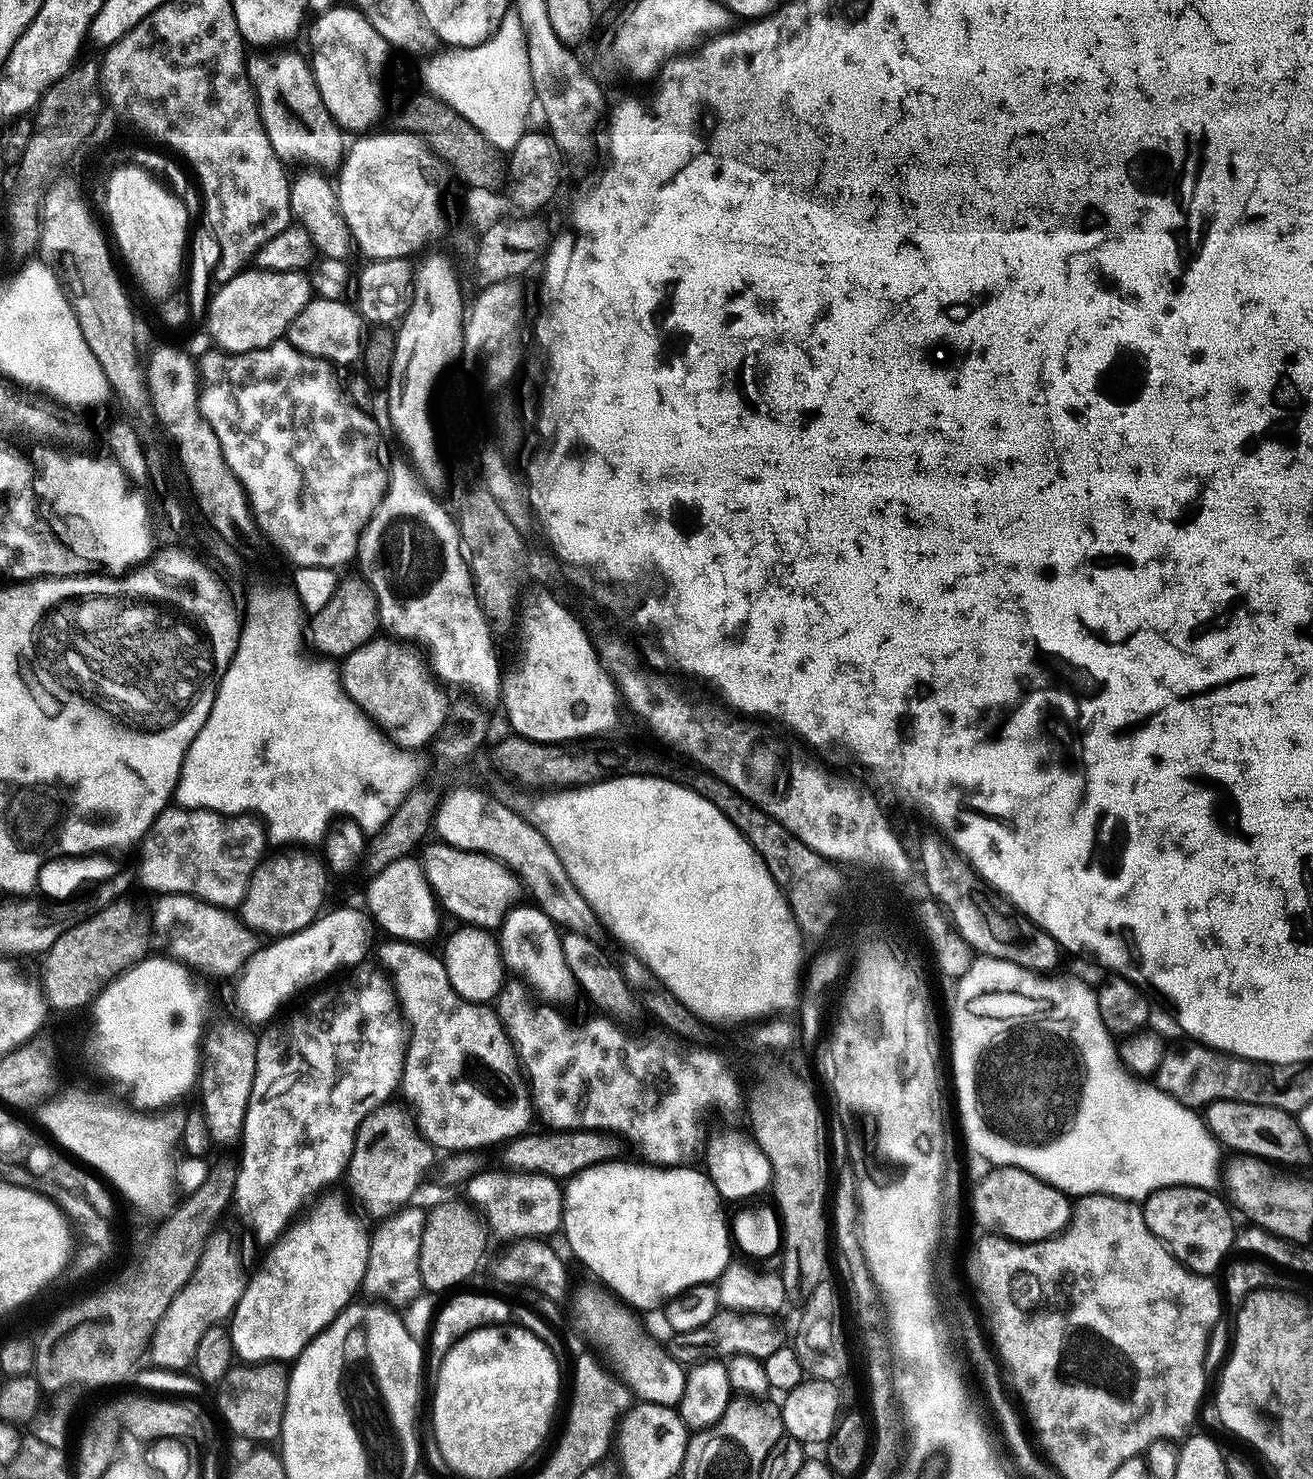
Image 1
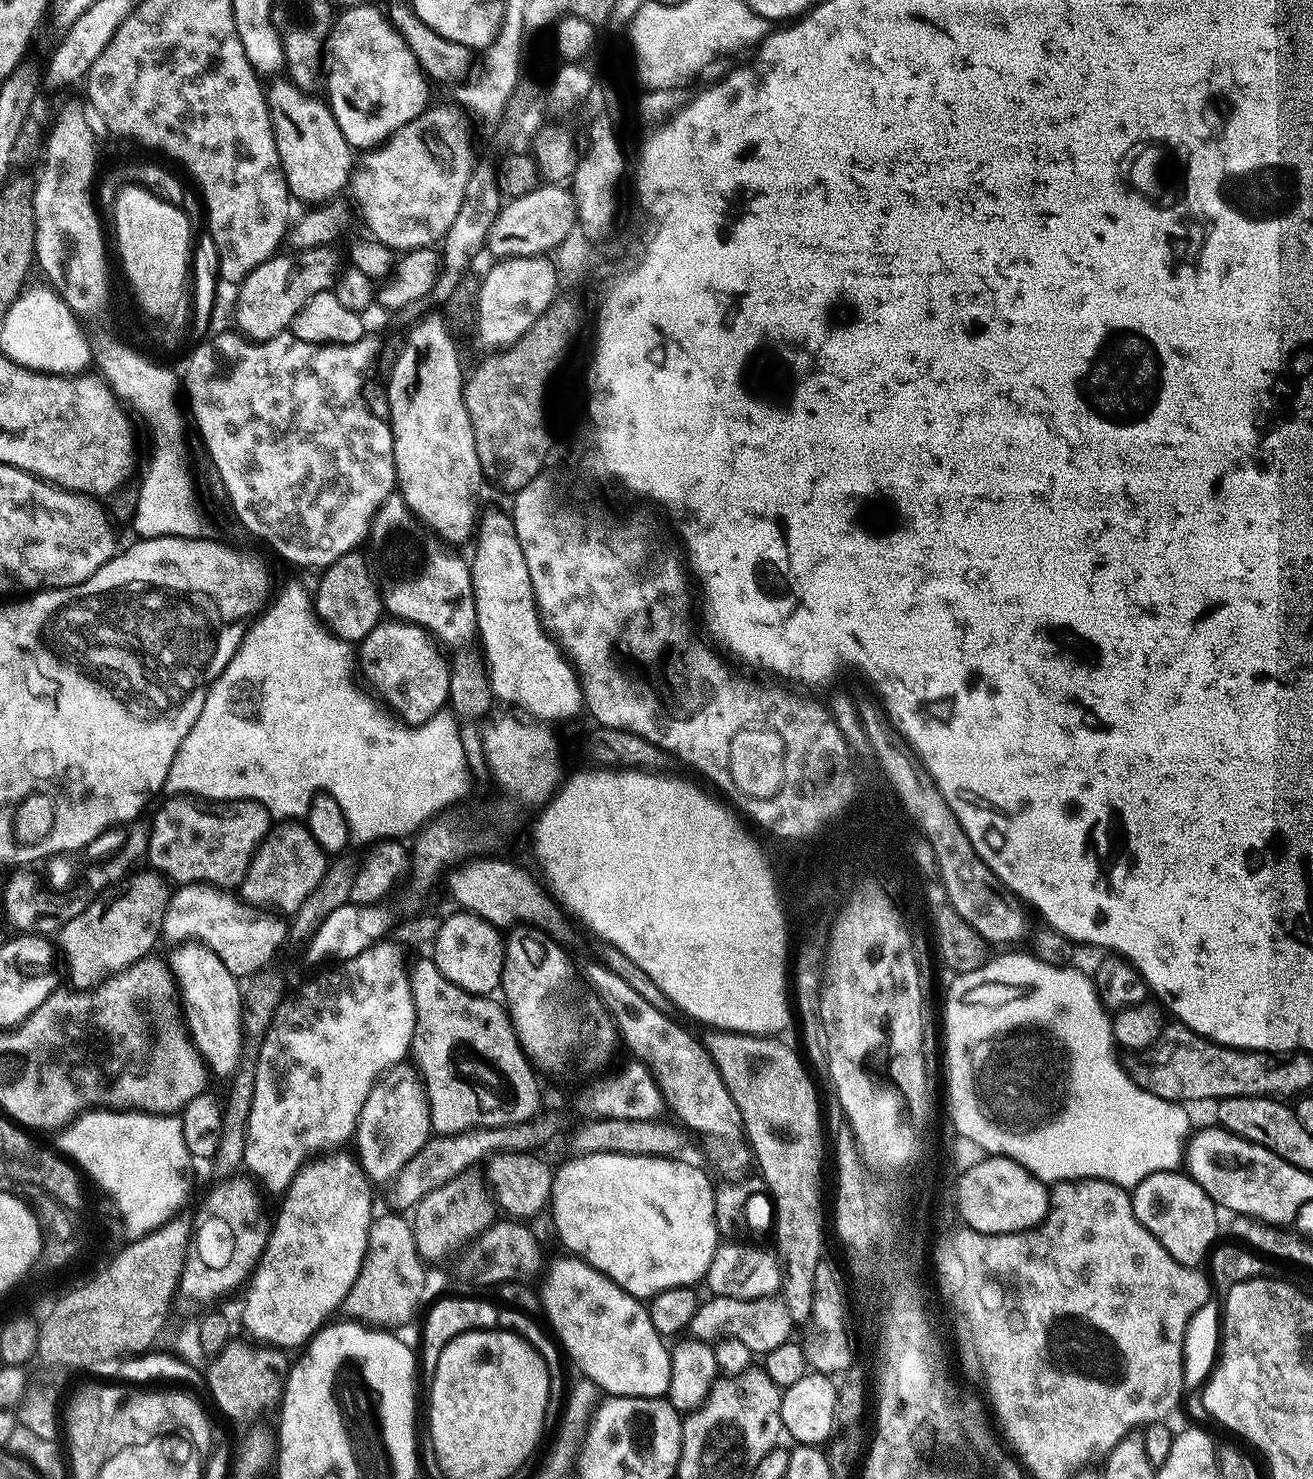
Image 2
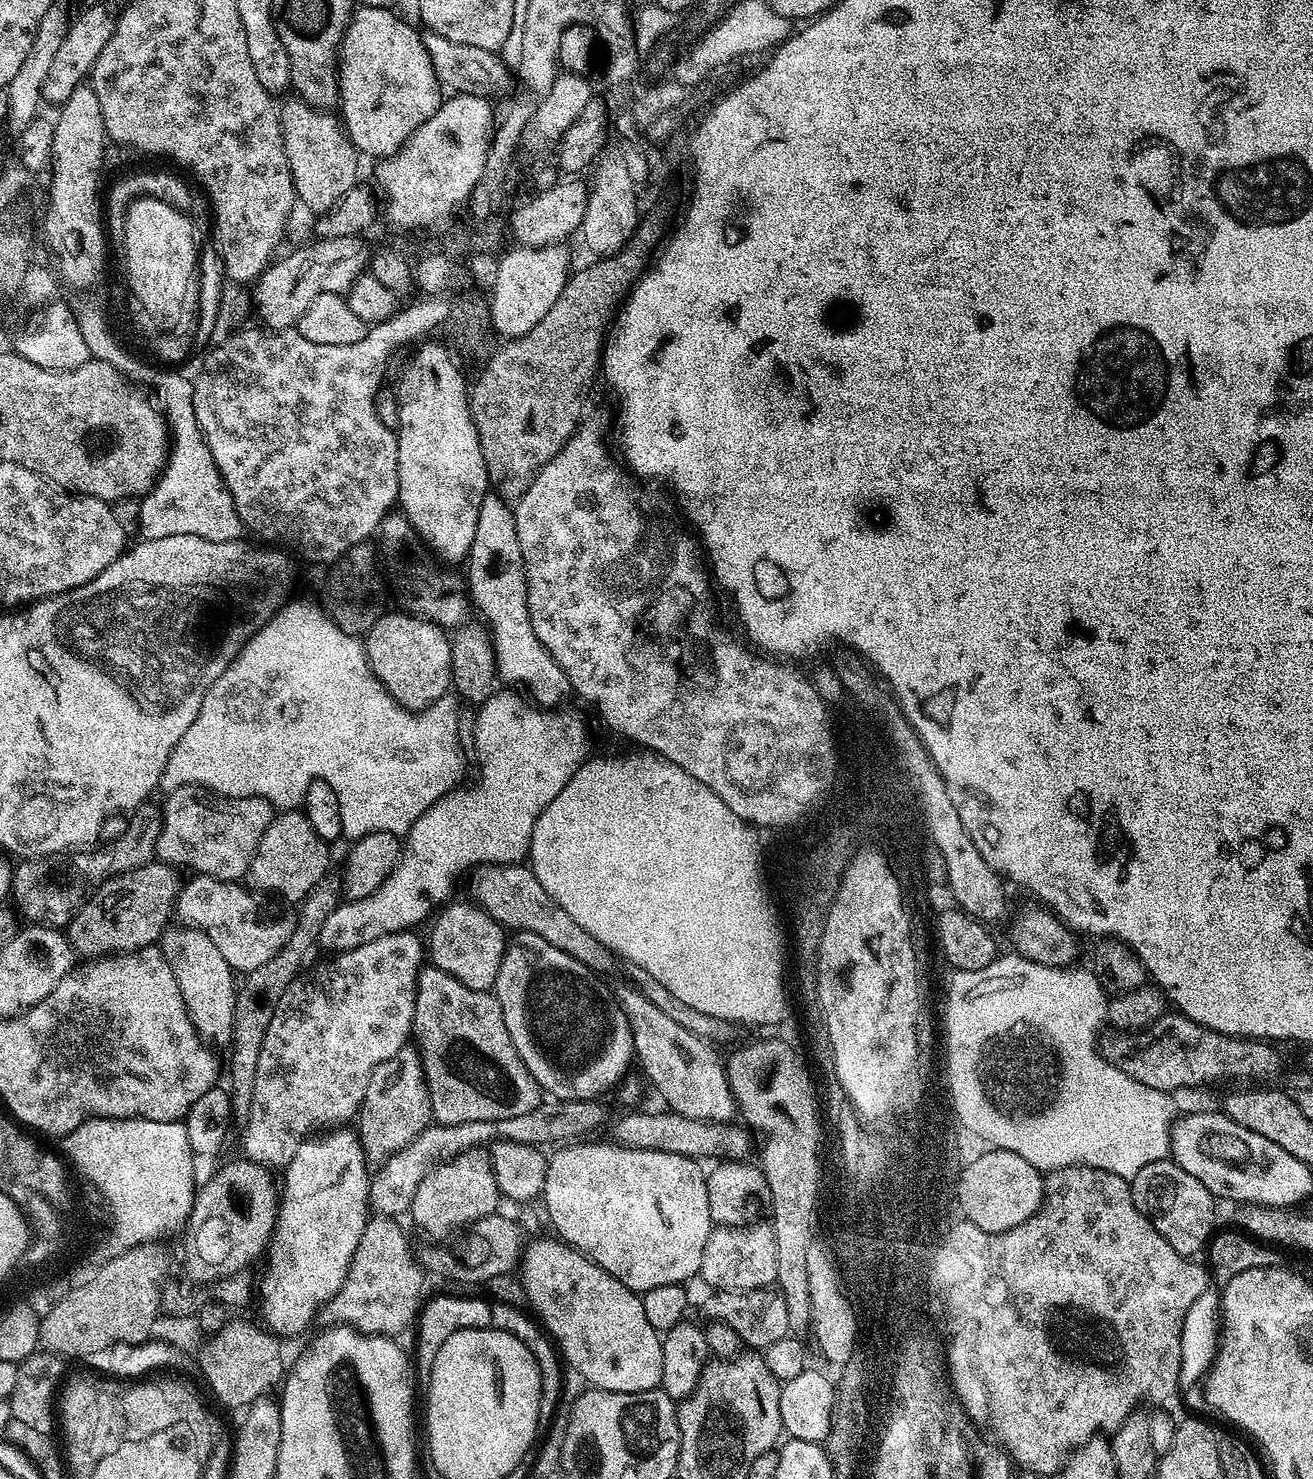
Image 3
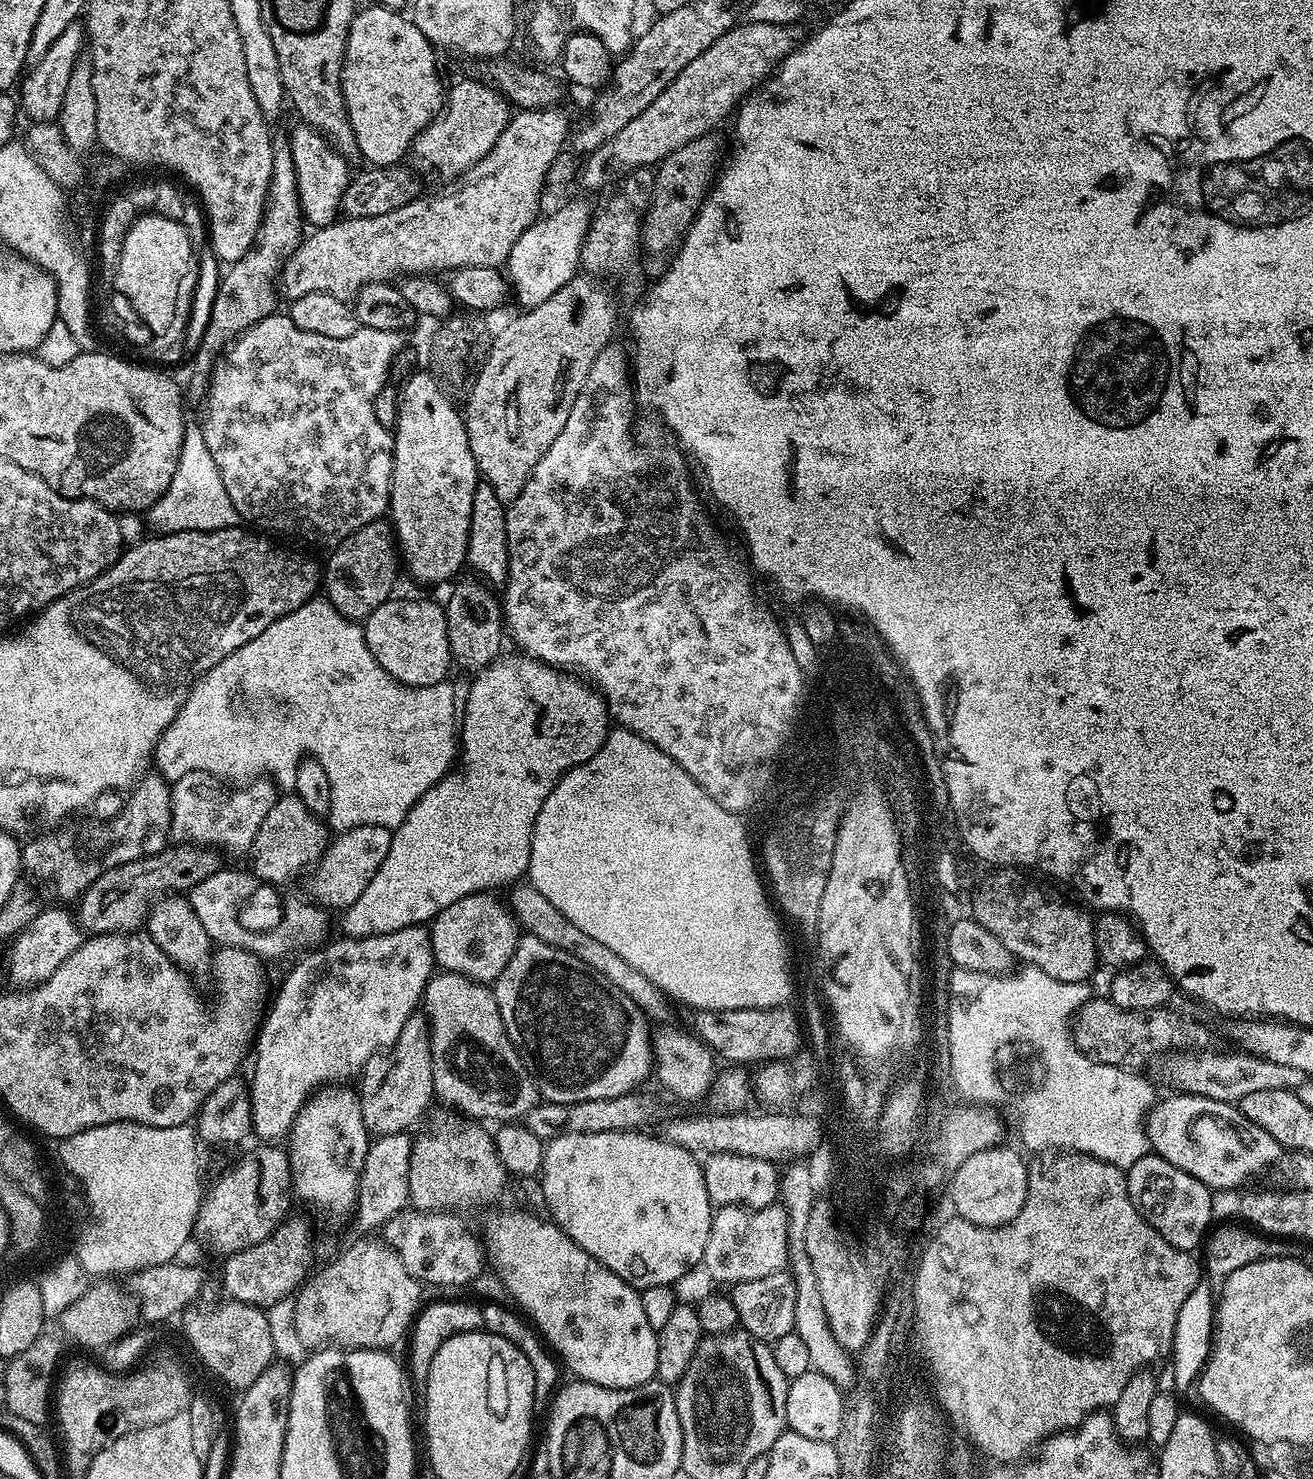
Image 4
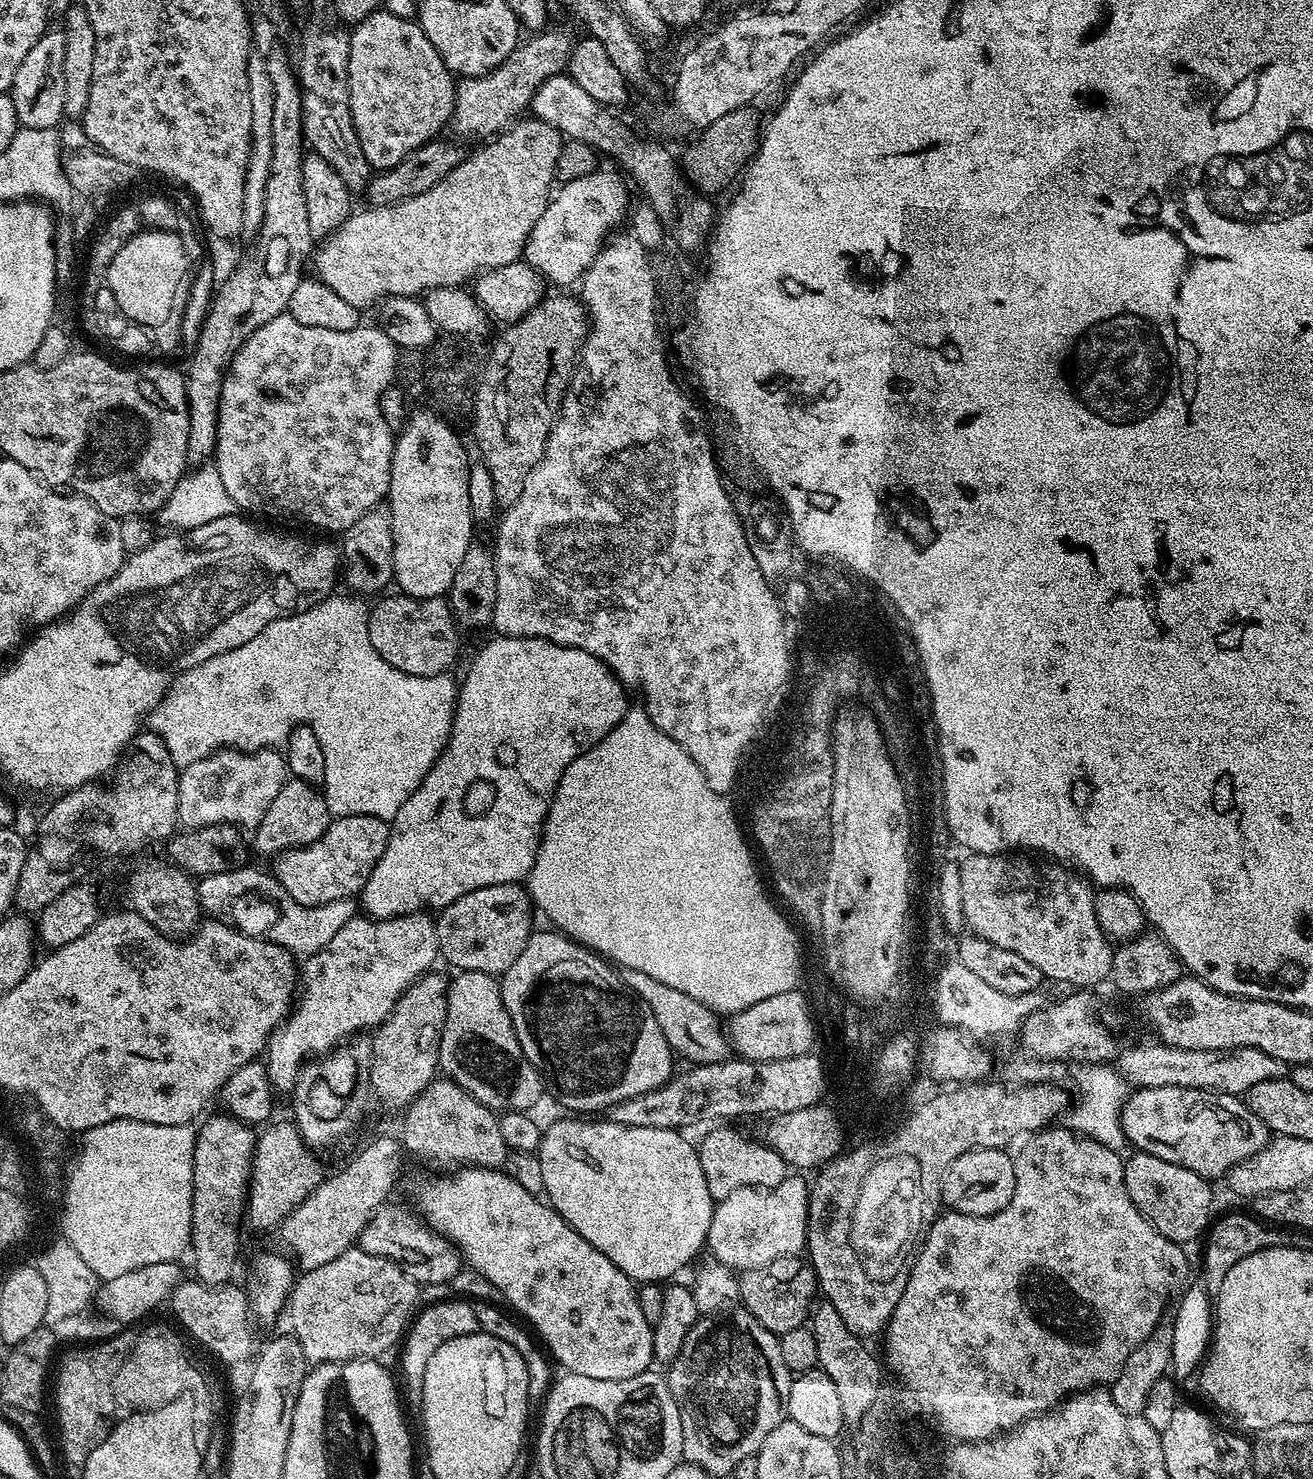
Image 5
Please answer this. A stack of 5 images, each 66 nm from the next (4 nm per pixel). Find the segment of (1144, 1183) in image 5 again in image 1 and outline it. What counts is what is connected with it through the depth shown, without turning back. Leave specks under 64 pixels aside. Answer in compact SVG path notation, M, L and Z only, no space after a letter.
M1174 1184L1168 1187L1161 1187L1157 1192L1152 1192L1144 1197L1142 1201L1142 1211L1146 1226L1170 1250L1170 1254L1179 1264L1185 1264L1191 1272L1197 1272L1200 1276L1212 1276L1215 1273L1215 1268L1217 1267L1217 1271L1229 1255L1227 1252L1231 1253L1234 1248L1233 1213L1230 1211L1229 1205L1223 1199L1220 1201L1214 1193L1215 1191L1207 1188Z

